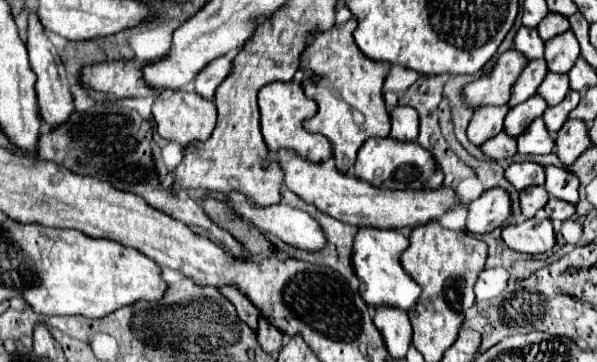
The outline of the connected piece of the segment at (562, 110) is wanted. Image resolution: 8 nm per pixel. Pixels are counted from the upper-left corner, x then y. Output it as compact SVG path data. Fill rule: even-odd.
M569 90L567 92L567 98L563 98L563 102L559 102L559 106L549 106L545 110L543 120L545 120L545 126L547 126L549 132L557 132L565 124L565 120L569 118L569 112L577 106L579 98L581 98L579 92Z

